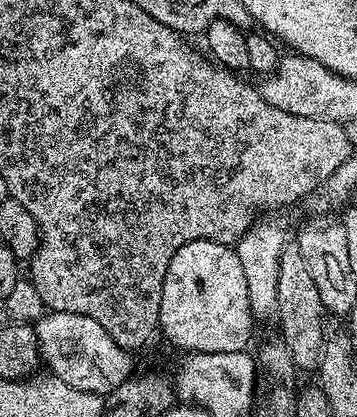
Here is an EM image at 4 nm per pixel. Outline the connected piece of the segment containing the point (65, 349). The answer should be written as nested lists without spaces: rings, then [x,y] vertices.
[[[49,312],[37,321],[35,331],[41,364],[49,364],[48,371],[53,377],[59,382],[67,382],[67,386],[75,386],[75,390],[87,390],[108,397],[124,380],[134,375],[134,353],[118,346],[115,338],[111,338],[111,334],[107,334],[107,330],[103,330],[95,318],[87,318],[83,314]]]

